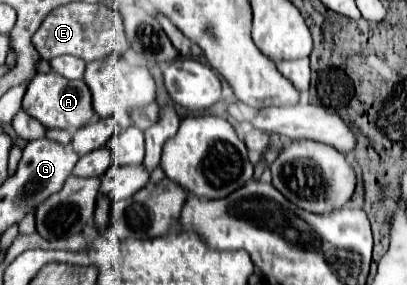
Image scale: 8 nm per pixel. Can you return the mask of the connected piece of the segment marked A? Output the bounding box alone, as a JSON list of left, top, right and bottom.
[22,71,94,133]

